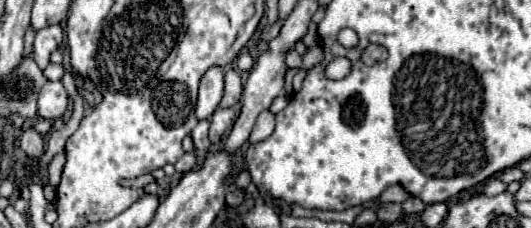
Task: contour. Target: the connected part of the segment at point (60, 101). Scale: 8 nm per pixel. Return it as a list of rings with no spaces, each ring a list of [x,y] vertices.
[[[48,81],[38,97],[38,115],[46,121],[54,121],[64,115],[68,107],[68,93],[62,87],[62,81]]]

